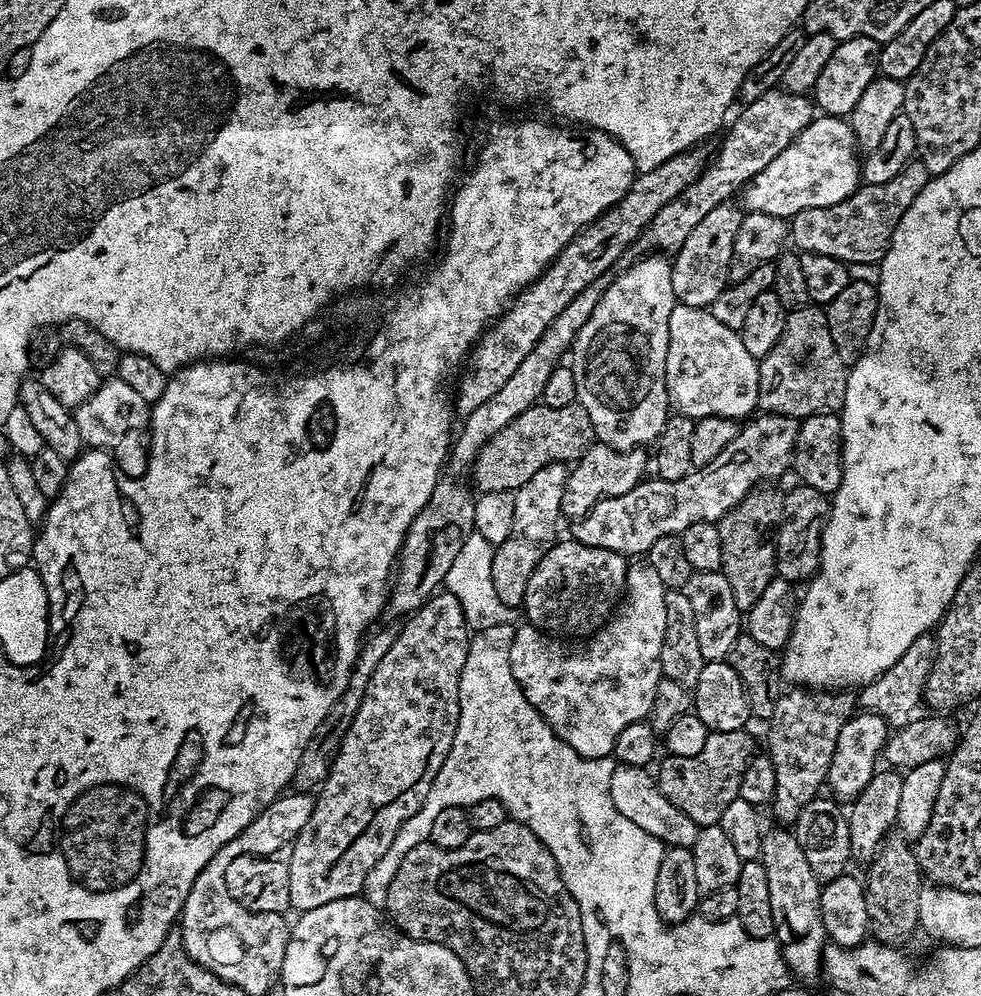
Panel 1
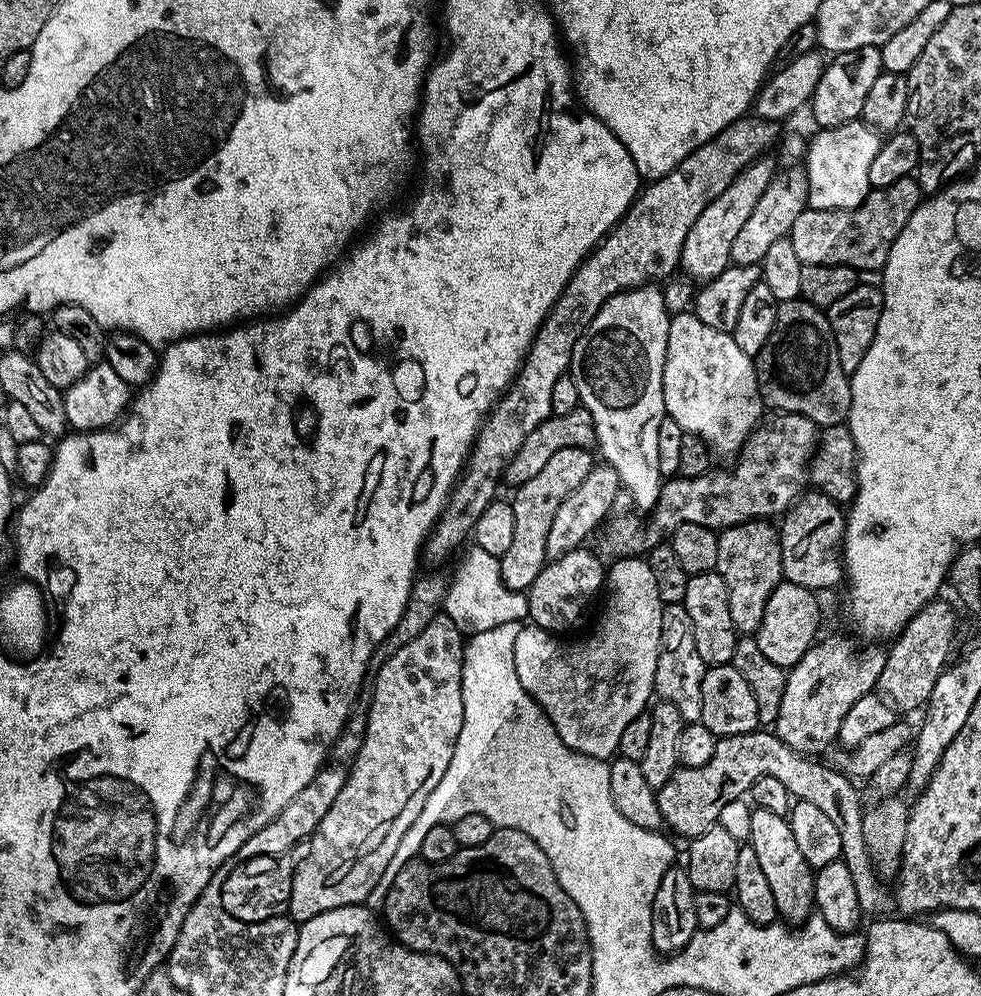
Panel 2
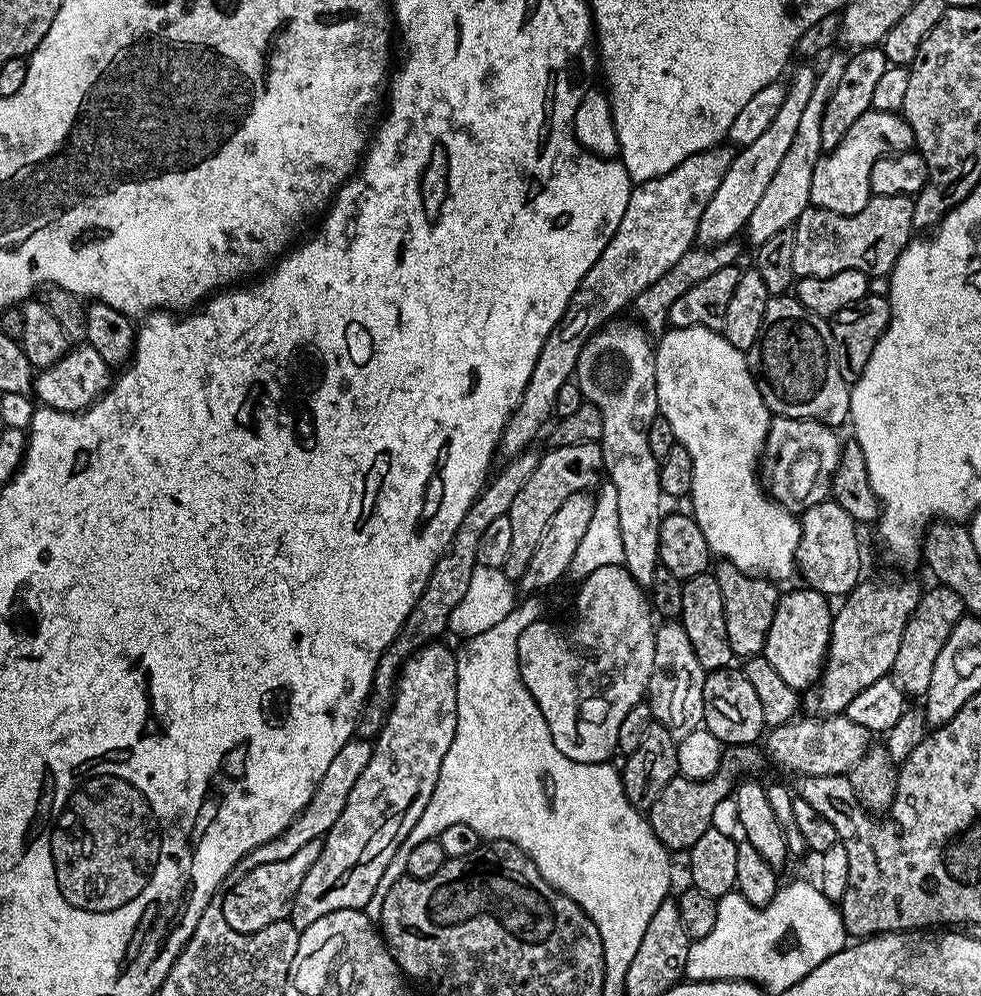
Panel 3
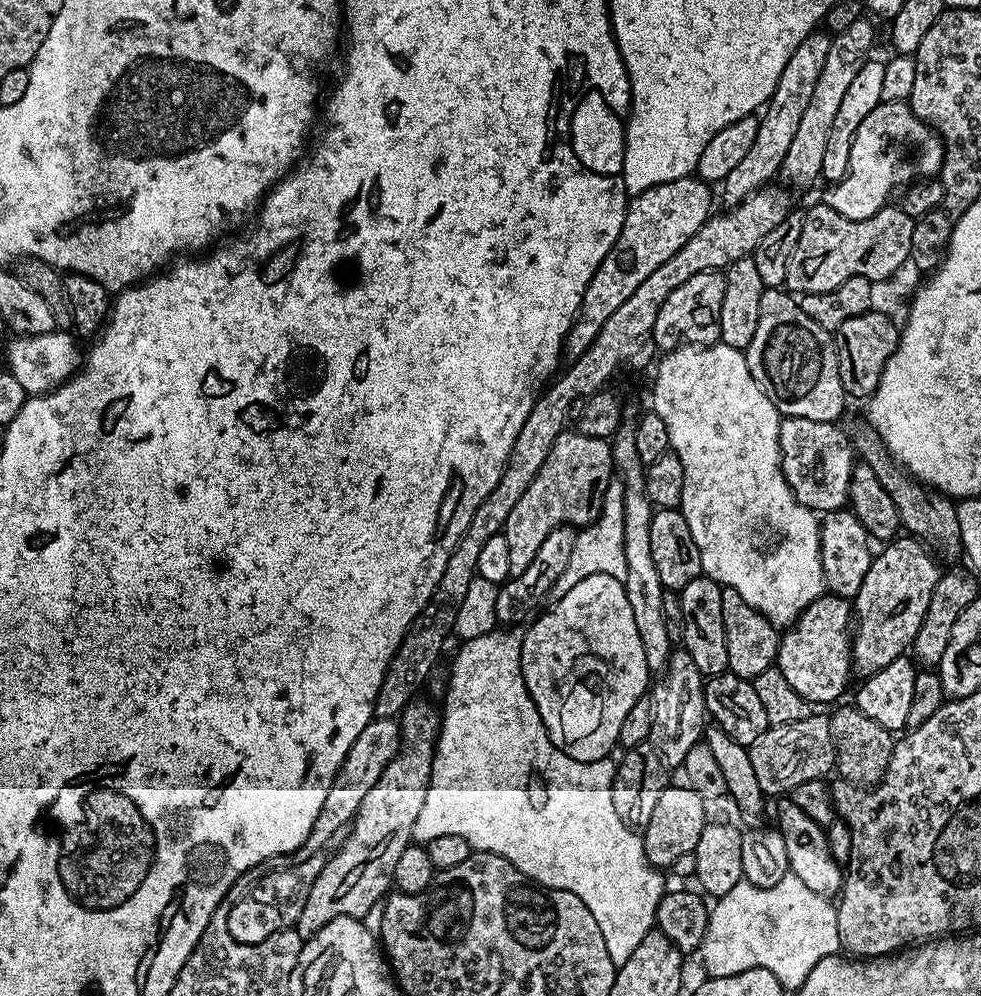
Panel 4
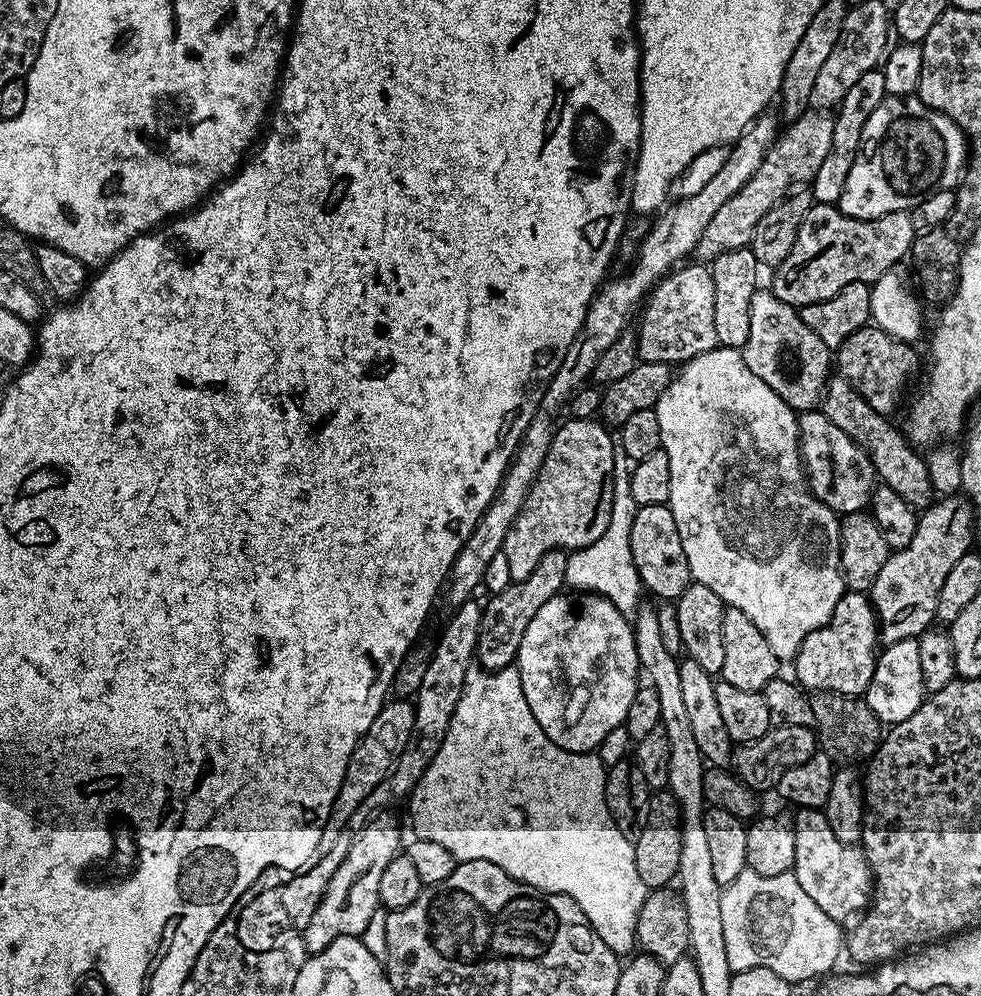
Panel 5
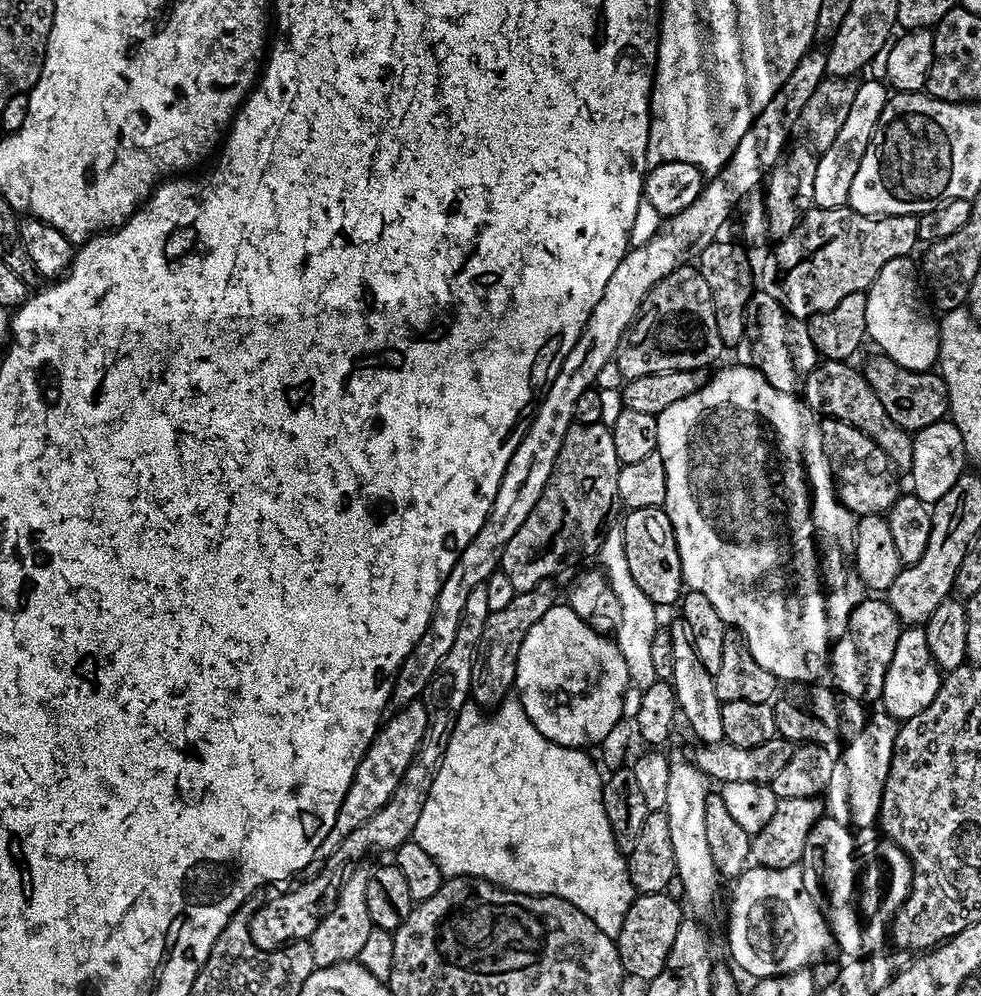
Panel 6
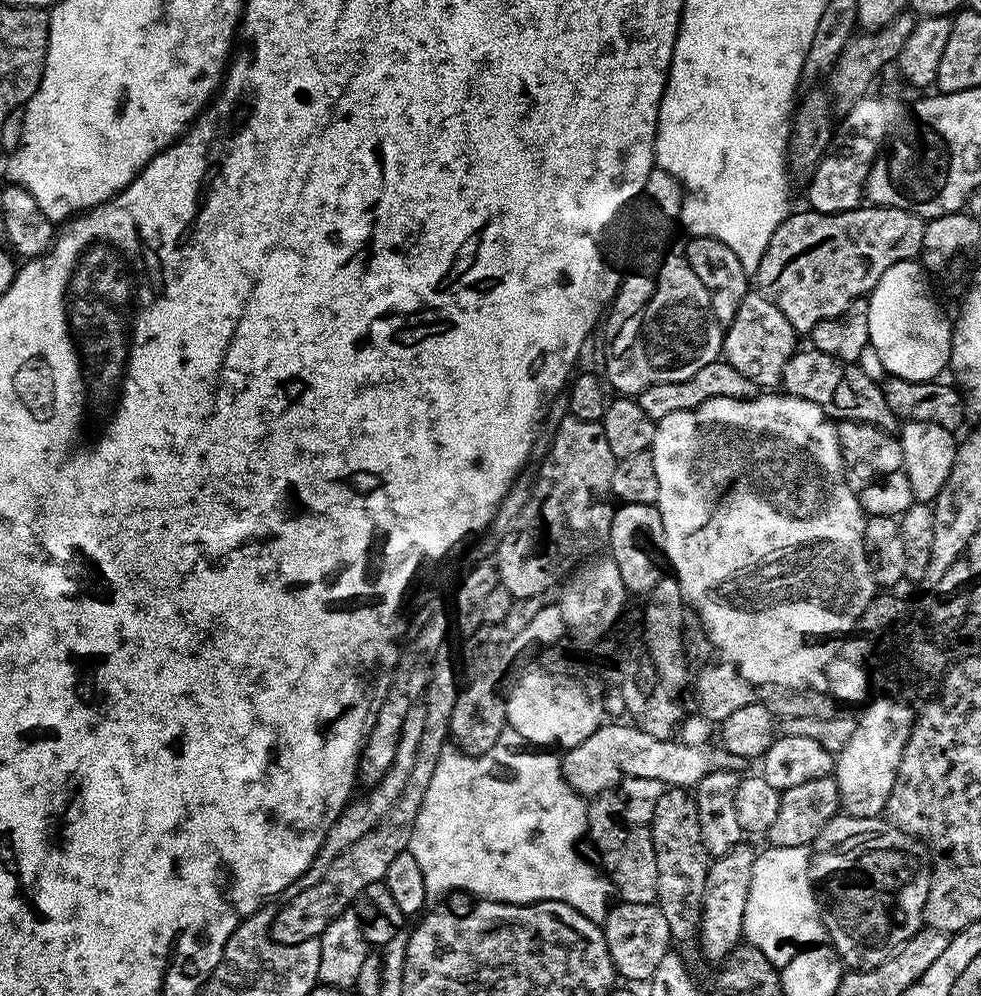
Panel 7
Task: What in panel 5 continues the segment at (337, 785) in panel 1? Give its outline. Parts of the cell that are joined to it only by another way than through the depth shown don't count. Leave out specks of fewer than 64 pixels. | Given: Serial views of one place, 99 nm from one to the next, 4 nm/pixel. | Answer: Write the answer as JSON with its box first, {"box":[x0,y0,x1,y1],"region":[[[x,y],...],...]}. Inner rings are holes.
{"box":[302,819,402,953],"region":[[[373,819],[361,832],[352,837],[350,854],[342,858],[342,866],[334,870],[334,878],[330,878],[330,886],[326,886],[326,894],[318,902],[318,910],[314,910],[314,918],[302,930],[304,948],[308,953],[321,952],[334,942],[334,938],[343,936],[361,937],[366,924],[376,908],[381,907],[378,898],[378,881],[390,858],[398,855],[402,848],[400,832],[392,820]]]}

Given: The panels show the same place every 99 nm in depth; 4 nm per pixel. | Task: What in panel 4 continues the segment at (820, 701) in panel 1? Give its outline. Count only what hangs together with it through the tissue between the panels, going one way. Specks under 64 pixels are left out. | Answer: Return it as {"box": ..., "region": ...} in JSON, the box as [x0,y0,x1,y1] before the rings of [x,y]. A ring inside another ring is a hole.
{"box":[852,534,942,678],"region":[[[901,534],[881,548],[873,555],[870,570],[862,578],[862,590],[854,597],[852,666],[860,678],[878,674],[882,666],[890,666],[911,649],[942,574],[937,557],[911,534]]]}

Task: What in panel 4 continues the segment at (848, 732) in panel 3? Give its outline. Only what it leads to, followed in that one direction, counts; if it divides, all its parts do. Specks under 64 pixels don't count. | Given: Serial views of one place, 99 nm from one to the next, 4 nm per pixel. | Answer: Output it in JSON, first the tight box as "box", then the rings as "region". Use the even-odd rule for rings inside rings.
{"box":[747,714,836,797],"region":[[[813,714],[802,718],[802,722],[790,722],[789,724],[773,724],[759,736],[752,744],[747,745],[750,754],[750,763],[754,766],[754,775],[758,778],[758,786],[762,786],[765,797],[783,797],[791,794],[794,786],[802,786],[802,782],[810,782],[827,777],[827,772],[833,771],[836,763],[836,747],[830,734],[828,716]]]}

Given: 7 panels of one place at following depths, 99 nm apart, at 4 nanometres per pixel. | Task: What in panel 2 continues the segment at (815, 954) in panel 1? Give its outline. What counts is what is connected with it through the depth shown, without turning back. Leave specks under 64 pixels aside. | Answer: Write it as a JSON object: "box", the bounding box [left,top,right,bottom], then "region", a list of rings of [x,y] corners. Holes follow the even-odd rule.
{"box":[747,807,814,926],"region":[[[753,807],[747,843],[754,850],[762,870],[766,873],[770,891],[774,893],[774,906],[776,907],[777,917],[792,926],[803,925],[804,921],[813,915],[814,912],[814,905],[812,903],[814,898],[814,869],[808,865],[806,858],[802,858],[802,850],[798,850],[798,842],[794,838],[794,830],[790,830],[787,819],[778,814],[773,814],[771,810]]]}

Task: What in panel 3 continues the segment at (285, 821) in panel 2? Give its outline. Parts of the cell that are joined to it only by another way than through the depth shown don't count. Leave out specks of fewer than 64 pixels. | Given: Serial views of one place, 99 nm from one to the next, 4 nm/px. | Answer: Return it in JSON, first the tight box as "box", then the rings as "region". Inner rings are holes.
{"box":[235,738,372,879],"region":[[[359,738],[348,740],[346,746],[342,746],[342,750],[338,750],[338,754],[334,754],[334,762],[330,762],[326,774],[322,774],[322,782],[318,782],[312,801],[296,815],[296,821],[270,843],[258,846],[250,854],[243,856],[236,864],[235,879],[246,878],[246,874],[250,874],[250,870],[254,870],[254,866],[290,858],[290,854],[298,854],[298,850],[302,850],[302,846],[315,840],[323,840],[334,826],[334,822],[338,822],[342,810],[346,810],[346,798],[350,798],[350,790],[354,790],[354,782],[358,782],[358,778],[362,778],[362,770],[366,770],[366,764],[372,757],[372,746],[372,740]]]}

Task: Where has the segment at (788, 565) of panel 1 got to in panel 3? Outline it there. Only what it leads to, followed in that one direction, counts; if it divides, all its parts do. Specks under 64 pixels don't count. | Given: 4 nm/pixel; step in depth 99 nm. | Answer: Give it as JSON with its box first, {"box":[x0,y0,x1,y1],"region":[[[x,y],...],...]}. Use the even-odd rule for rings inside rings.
{"box":[796,498,862,598],"region":[[[830,498],[818,502],[818,506],[810,506],[805,512],[799,513],[798,519],[800,521],[800,537],[796,551],[796,566],[799,579],[804,579],[801,581],[807,587],[818,590],[829,598],[847,596],[862,579],[862,573],[860,573],[860,536],[856,533],[858,531],[856,521],[850,518],[850,514],[846,514],[846,510],[842,510],[842,506],[838,506]]]}

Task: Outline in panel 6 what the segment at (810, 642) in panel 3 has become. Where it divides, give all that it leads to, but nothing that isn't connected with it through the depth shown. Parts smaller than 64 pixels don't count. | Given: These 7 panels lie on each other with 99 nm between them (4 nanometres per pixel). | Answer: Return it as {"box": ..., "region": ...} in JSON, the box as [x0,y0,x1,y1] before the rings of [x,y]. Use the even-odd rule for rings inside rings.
{"box":[830,598,902,706],"region":[[[865,598],[850,614],[848,629],[833,643],[830,649],[831,683],[842,694],[858,698],[865,706],[875,705],[886,682],[886,670],[890,670],[890,658],[894,658],[894,646],[902,631],[900,619],[884,598]]]}

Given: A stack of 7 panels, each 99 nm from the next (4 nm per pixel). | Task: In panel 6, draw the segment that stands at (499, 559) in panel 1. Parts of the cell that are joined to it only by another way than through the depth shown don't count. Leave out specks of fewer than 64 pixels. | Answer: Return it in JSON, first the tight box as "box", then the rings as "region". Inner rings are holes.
{"box":[499,423,620,593],"region":[[[573,423],[566,434],[566,442],[562,442],[562,450],[558,450],[554,470],[546,482],[546,490],[542,490],[542,498],[538,498],[538,506],[534,506],[534,510],[530,510],[530,518],[526,518],[526,522],[518,526],[518,534],[514,534],[510,542],[506,542],[506,550],[500,559],[499,571],[510,578],[510,586],[514,586],[516,593],[530,590],[543,580],[552,580],[563,568],[599,553],[604,533],[610,527],[608,519],[612,516],[612,507],[617,507],[618,504],[616,495],[620,465],[618,454],[614,454],[612,429],[607,423]]]}

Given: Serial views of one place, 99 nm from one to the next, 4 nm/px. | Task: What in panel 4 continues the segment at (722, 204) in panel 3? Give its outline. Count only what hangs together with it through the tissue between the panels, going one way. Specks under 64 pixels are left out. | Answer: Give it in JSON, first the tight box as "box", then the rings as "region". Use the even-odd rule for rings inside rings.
{"box":[722,30,832,205],"region":[[[817,30],[802,38],[802,42],[798,42],[798,50],[790,54],[790,62],[786,62],[782,78],[778,78],[778,86],[759,117],[754,143],[750,145],[746,158],[742,158],[742,162],[738,162],[738,166],[734,166],[734,170],[730,170],[730,174],[726,174],[722,181],[725,205],[741,204],[743,200],[750,198],[750,194],[771,185],[775,181],[772,179],[777,179],[780,163],[786,158],[786,150],[790,150],[790,142],[798,130],[798,121],[802,119],[802,113],[810,103],[810,97],[814,95],[814,85],[822,74],[831,41],[832,36],[827,31]]]}

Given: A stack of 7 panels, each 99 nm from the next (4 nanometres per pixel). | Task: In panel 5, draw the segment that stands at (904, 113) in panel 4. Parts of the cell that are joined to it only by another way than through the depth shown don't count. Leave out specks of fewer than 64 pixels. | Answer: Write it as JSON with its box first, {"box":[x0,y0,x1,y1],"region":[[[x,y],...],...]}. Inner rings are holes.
{"box":[838,94,965,220],"region":[[[915,94],[885,95],[874,114],[866,118],[860,149],[854,158],[854,166],[850,166],[850,174],[846,177],[846,186],[840,195],[838,207],[842,214],[859,220],[873,220],[895,212],[911,213],[914,206],[926,202],[926,198],[930,198],[935,192],[955,189],[960,183],[965,163],[964,131],[954,121],[941,112],[935,112],[933,108],[927,108]]]}

